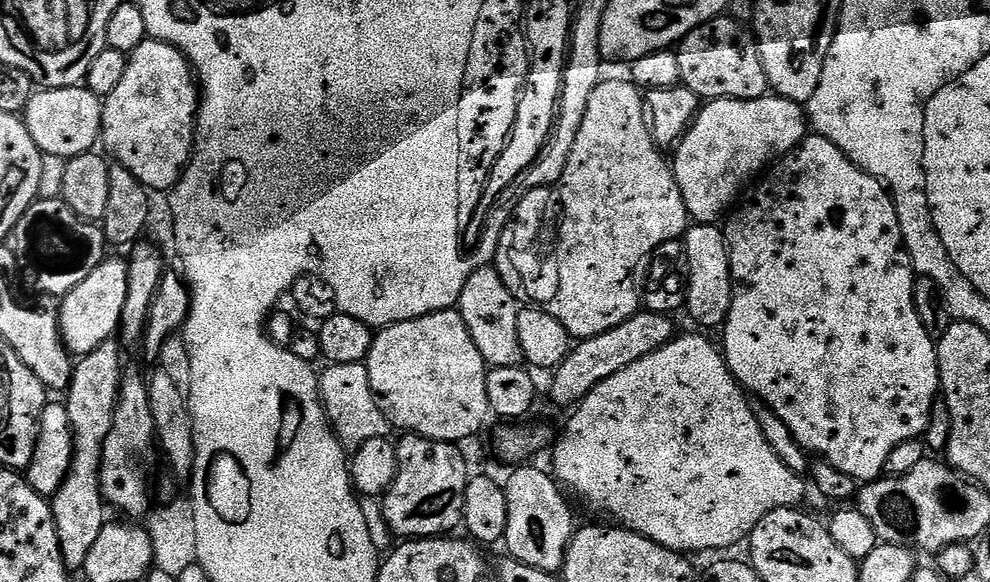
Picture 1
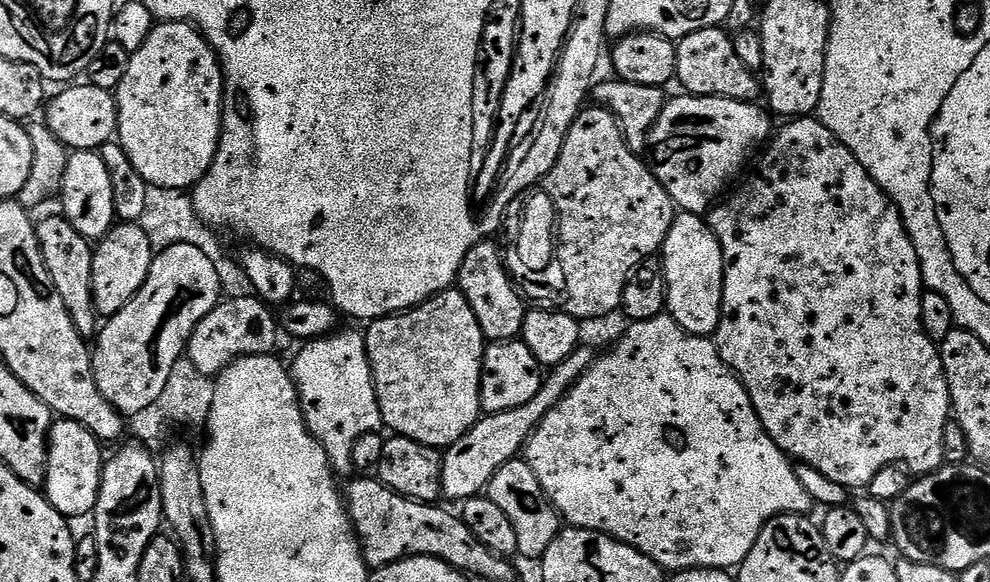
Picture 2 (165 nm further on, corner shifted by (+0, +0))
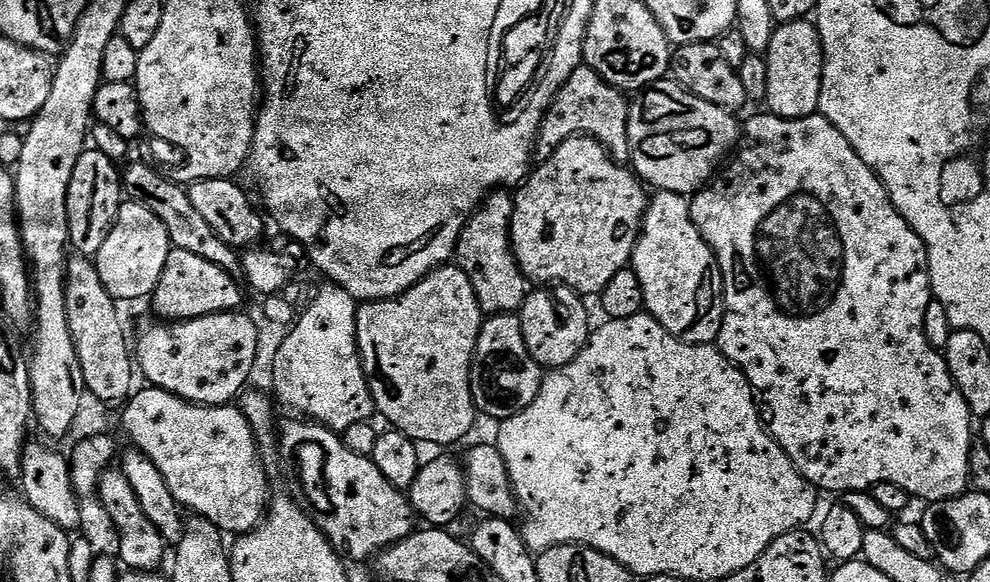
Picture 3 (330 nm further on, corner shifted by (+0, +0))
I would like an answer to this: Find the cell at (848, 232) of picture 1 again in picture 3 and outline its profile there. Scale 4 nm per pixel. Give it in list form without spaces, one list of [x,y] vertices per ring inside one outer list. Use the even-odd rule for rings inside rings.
[[[817,114],[783,120],[781,116],[763,115],[743,121],[743,140],[731,157],[732,165],[728,169],[725,167],[690,200],[694,226],[698,226],[704,241],[711,246],[724,275],[724,321],[718,341],[720,352],[740,369],[758,393],[766,409],[766,427],[778,446],[782,446],[790,462],[794,462],[798,471],[821,493],[867,492],[877,484],[893,484],[902,486],[909,497],[916,499],[917,496],[928,504],[963,496],[970,488],[974,417],[966,406],[966,398],[962,398],[958,386],[950,378],[948,363],[937,349],[930,346],[924,333],[926,306],[934,299],[932,279],[928,273],[928,247],[905,222],[902,214],[898,214],[884,183],[872,173],[866,162],[862,162],[862,158],[858,158],[850,142],[846,142],[827,118]]]

